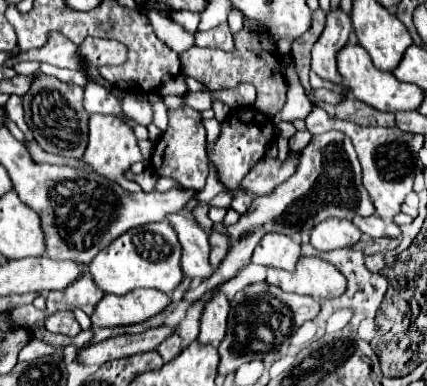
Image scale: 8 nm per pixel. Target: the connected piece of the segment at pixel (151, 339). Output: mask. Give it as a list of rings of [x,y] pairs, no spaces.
[[[156,327],[150,331],[144,331],[140,335],[120,335],[112,337],[100,343],[92,343],[90,347],[84,347],[78,351],[78,357],[82,359],[84,365],[94,365],[102,367],[108,361],[114,359],[124,359],[132,357],[138,353],[148,353],[154,351],[162,341],[166,341],[174,333],[174,327]]]

